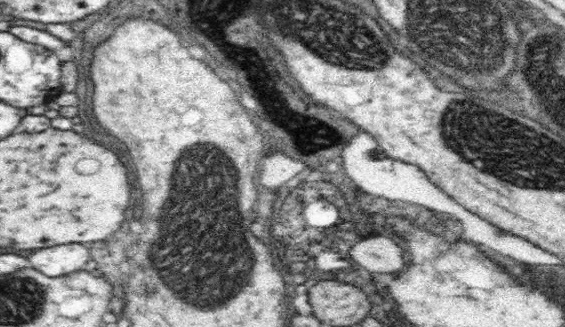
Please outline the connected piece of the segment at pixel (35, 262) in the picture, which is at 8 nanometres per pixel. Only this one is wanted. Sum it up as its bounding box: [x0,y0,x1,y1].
[27,243,91,277]

